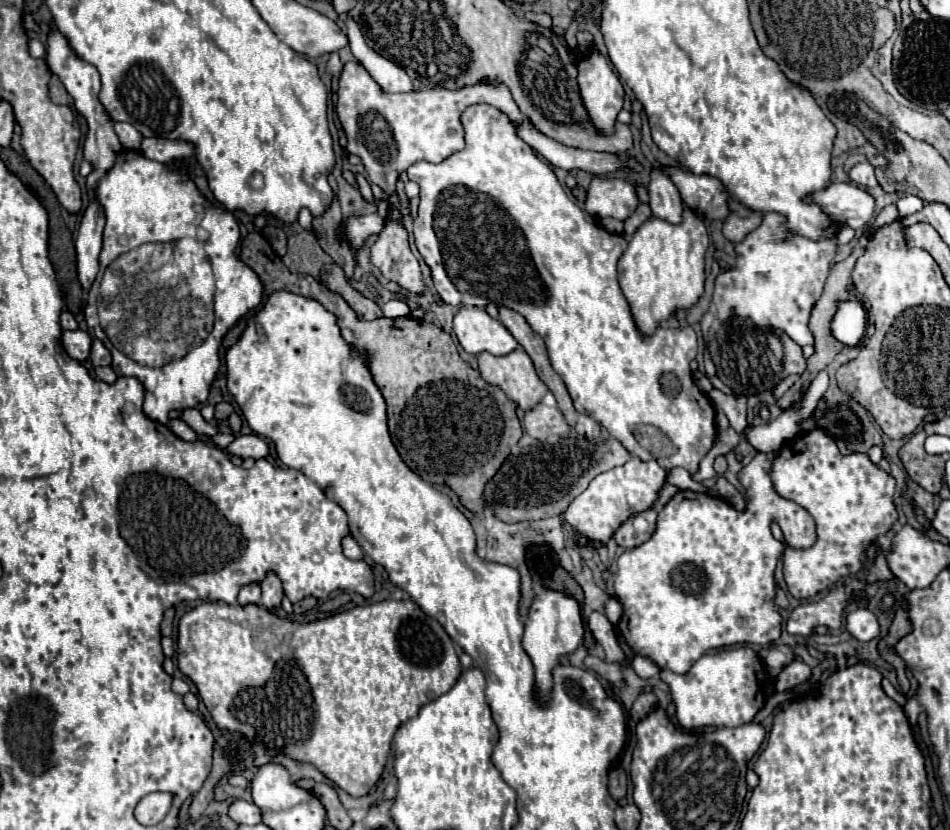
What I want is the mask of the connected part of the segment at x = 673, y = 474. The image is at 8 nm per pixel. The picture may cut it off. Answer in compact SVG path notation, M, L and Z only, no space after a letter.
M674 468L668 472L670 482L674 482L674 486L678 486L678 490L692 490L692 492L710 492L708 486L704 486L702 482L692 480L692 476L684 470L684 468Z

